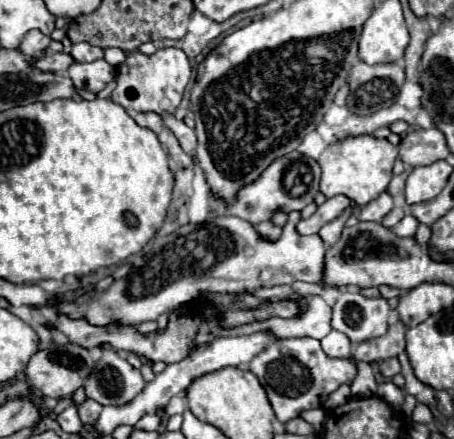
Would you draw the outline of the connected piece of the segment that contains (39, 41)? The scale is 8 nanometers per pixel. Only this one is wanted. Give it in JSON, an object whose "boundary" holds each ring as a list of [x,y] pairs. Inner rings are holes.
{"boundary":[[[31,30],[25,34],[25,38],[19,44],[21,54],[25,56],[33,56],[33,52],[43,52],[49,46],[49,36],[41,34],[39,30]]]}

